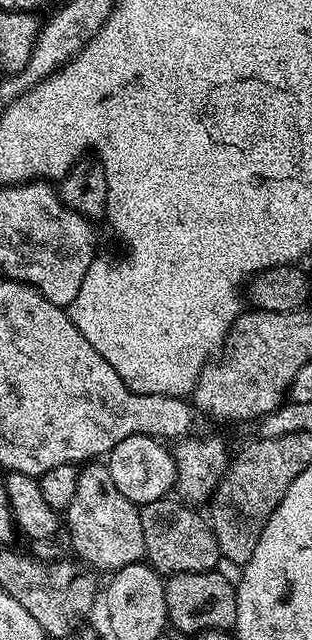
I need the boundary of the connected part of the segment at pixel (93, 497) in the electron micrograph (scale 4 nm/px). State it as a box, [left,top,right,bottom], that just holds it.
[66,460,145,572]

